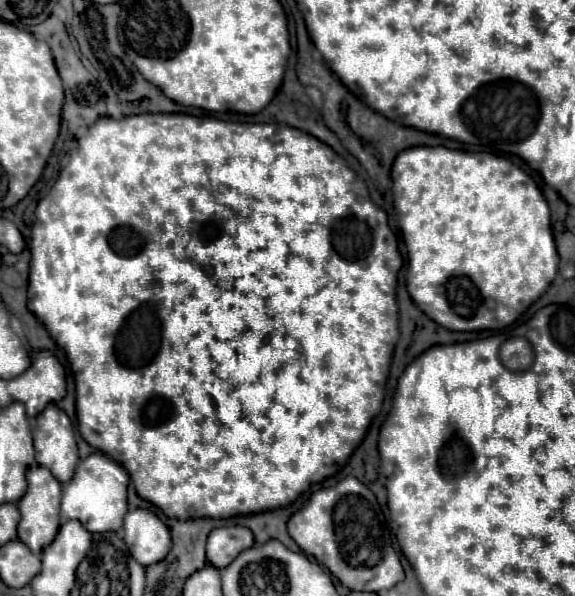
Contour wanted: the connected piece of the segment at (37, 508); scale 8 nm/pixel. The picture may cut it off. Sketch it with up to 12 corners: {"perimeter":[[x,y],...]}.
{"perimeter":[[38,464],[18,502],[18,538],[36,556],[60,526],[60,482]]}

